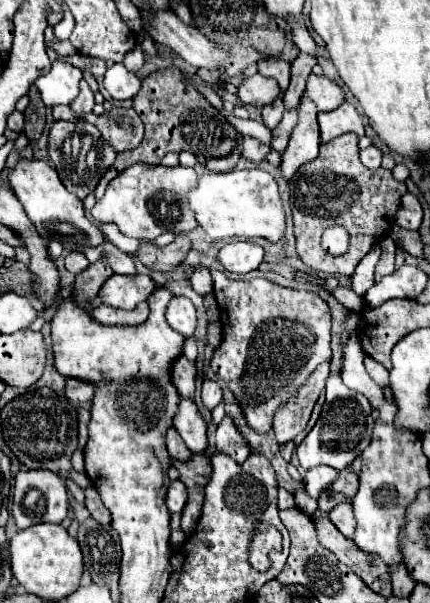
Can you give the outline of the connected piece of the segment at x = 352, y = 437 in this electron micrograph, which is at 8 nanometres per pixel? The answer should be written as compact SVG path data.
M340 355L338 363L334 363L334 369L328 375L326 403L322 407L320 419L316 421L314 429L306 435L306 439L298 445L298 459L306 471L312 467L318 467L318 465L328 465L328 467L334 467L336 471L344 471L372 441L372 431L374 431L372 407L368 405L368 399L364 395L350 391L342 383L342 379L340 379L342 361L344 361L344 357Z

